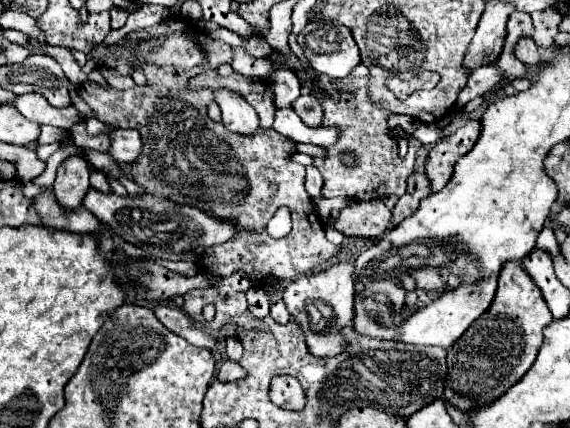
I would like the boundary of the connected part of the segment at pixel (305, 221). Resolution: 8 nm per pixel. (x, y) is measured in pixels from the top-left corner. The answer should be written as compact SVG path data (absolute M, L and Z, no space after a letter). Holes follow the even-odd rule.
M202 33L202 45L206 45L206 59L208 59L208 63L202 67L196 67L190 71L180 71L174 67L162 69L162 67L144 65L142 69L150 83L148 87L134 87L134 89L118 91L118 89L102 89L100 85L86 81L80 87L80 95L92 107L92 111L96 113L96 117L100 121L112 123L116 127L132 127L132 129L140 131L144 149L142 149L142 157L132 165L132 177L144 189L144 193L164 195L170 201L194 205L214 219L230 221L236 225L238 233L230 241L212 245L212 247L208 247L208 251L202 253L200 265L208 275L212 275L214 279L220 279L220 277L230 277L236 271L244 271L248 275L248 279L252 281L252 285L264 285L264 283L268 283L268 277L276 277L282 281L296 279L298 275L312 271L318 263L324 263L324 261L336 257L340 247L332 245L324 237L324 227L322 227L318 215L314 213L312 201L304 189L304 167L286 159L290 153L296 151L294 143L288 137L282 137L280 133L264 131L264 129L258 129L258 133L254 137L242 137L242 135L230 133L230 131L226 131L226 127L222 123L214 123L206 113L208 103L214 101L214 93L210 89L190 93L186 89L186 81L192 75L198 75L202 71L210 71L210 69L218 69L222 63L232 63L232 49L226 43L210 39ZM278 207L290 209L292 231L290 231L290 235L286 235L282 239L272 239L266 233L266 225Z

